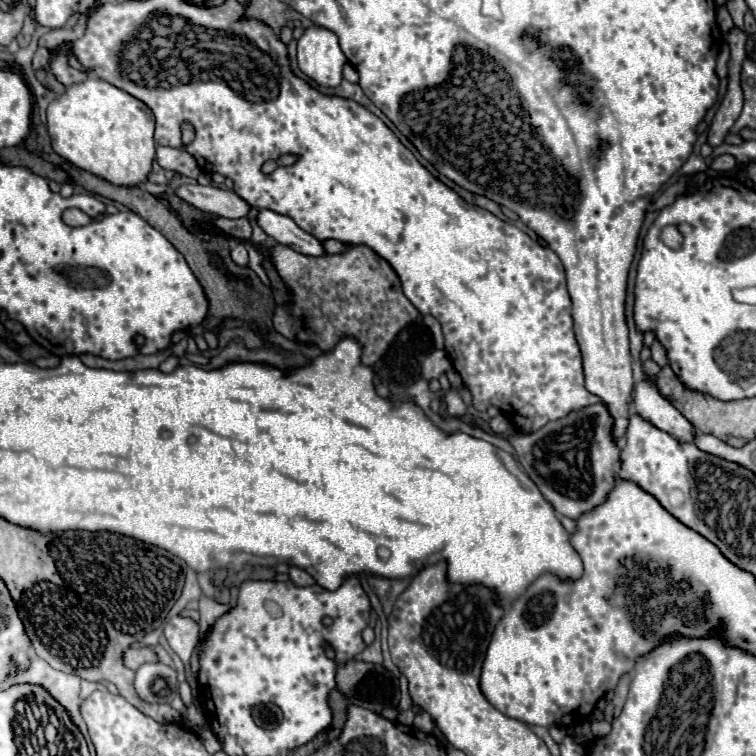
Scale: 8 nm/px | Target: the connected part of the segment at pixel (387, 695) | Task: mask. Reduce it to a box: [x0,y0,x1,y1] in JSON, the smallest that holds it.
[336,660,400,714]

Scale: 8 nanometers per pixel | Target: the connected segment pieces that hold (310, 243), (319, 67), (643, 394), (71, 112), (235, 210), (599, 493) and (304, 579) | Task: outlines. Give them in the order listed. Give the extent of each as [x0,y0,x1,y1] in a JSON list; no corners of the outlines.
[[258,210,326,256],[298,26,346,86],[632,376,696,442],[48,76,156,188],[176,184,250,218],[508,404,620,518],[290,566,316,586]]

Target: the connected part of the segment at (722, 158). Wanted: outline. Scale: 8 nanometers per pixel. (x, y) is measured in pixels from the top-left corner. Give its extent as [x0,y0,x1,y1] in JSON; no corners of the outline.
[712,154,736,170]

